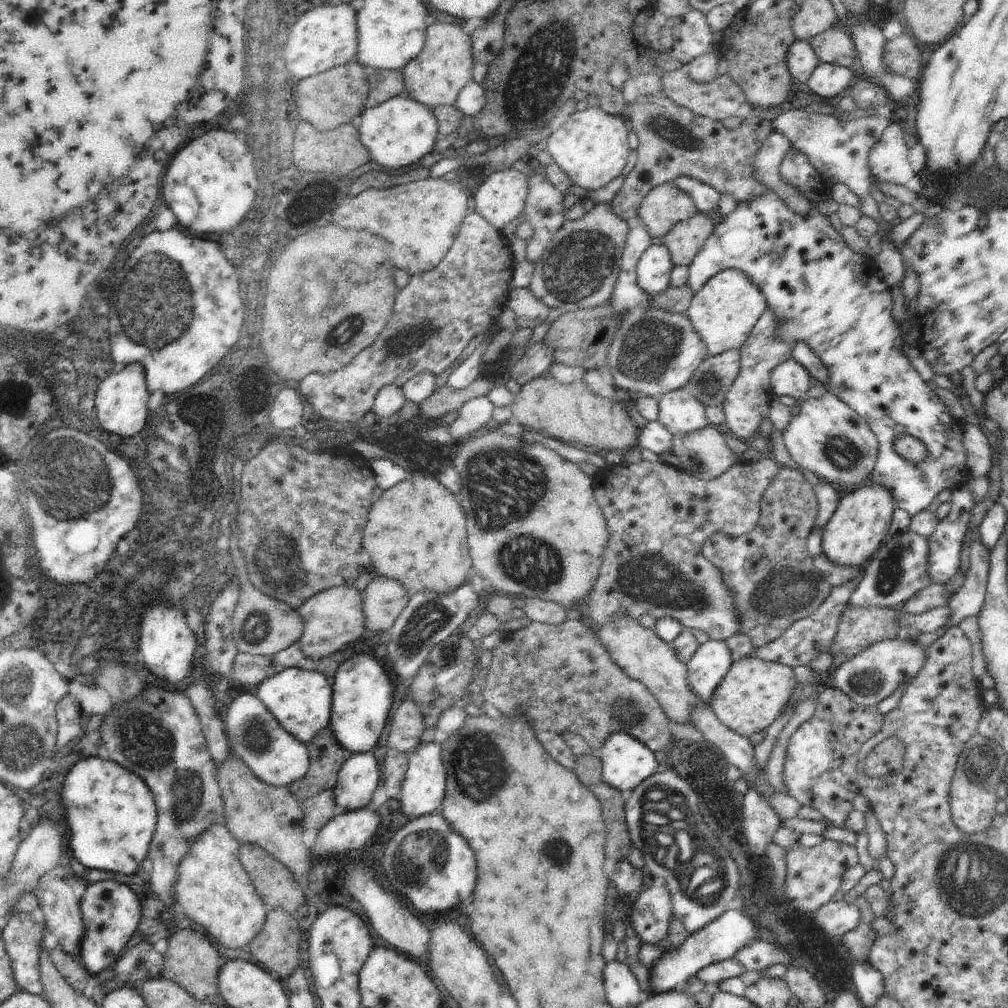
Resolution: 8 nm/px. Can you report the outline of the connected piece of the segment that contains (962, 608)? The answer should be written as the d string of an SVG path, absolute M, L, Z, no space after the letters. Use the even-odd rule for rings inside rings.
M979 527L972 529L973 539L969 551L969 571L963 586L957 590L948 604L950 620L933 633L922 633L916 638L927 649L947 628L959 627L966 618L978 617L987 592L991 551L982 544Z

